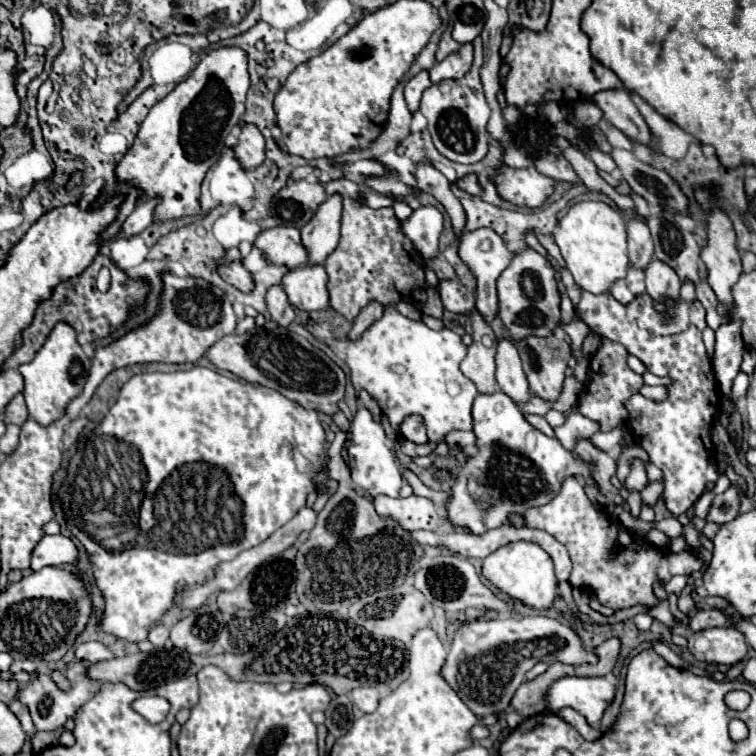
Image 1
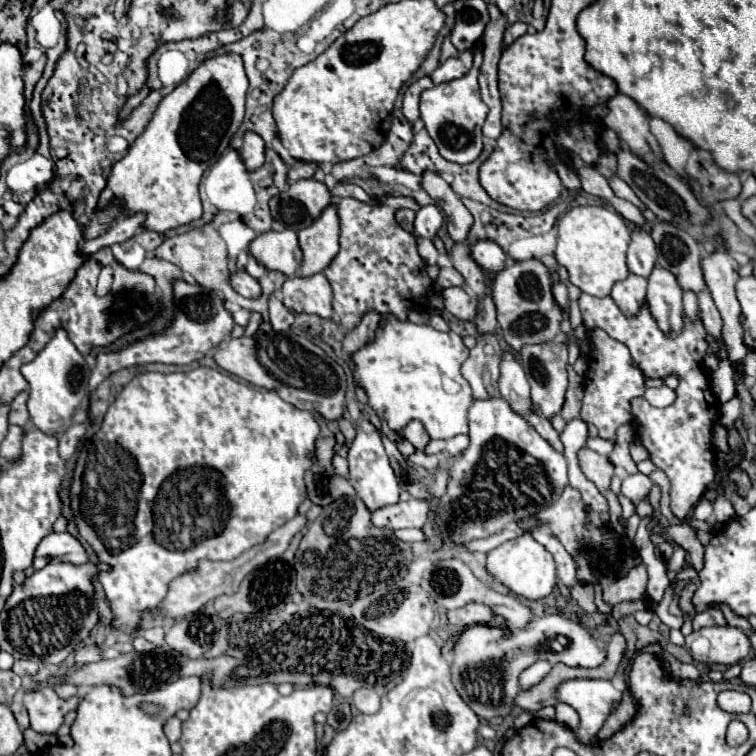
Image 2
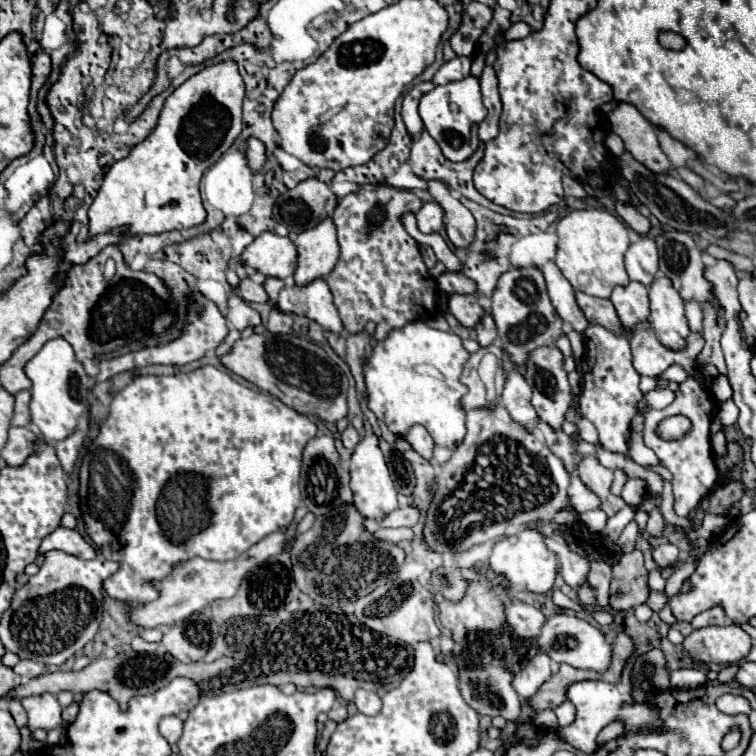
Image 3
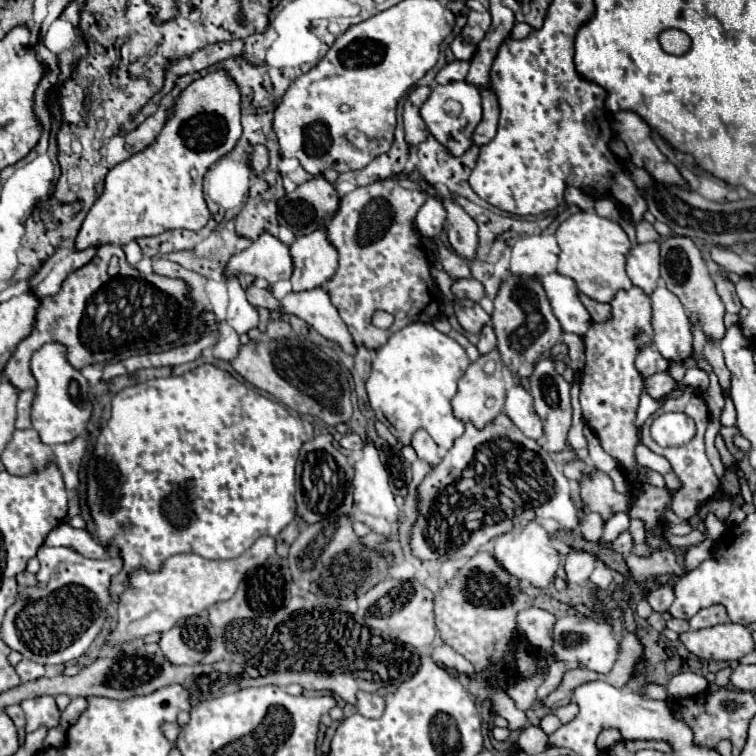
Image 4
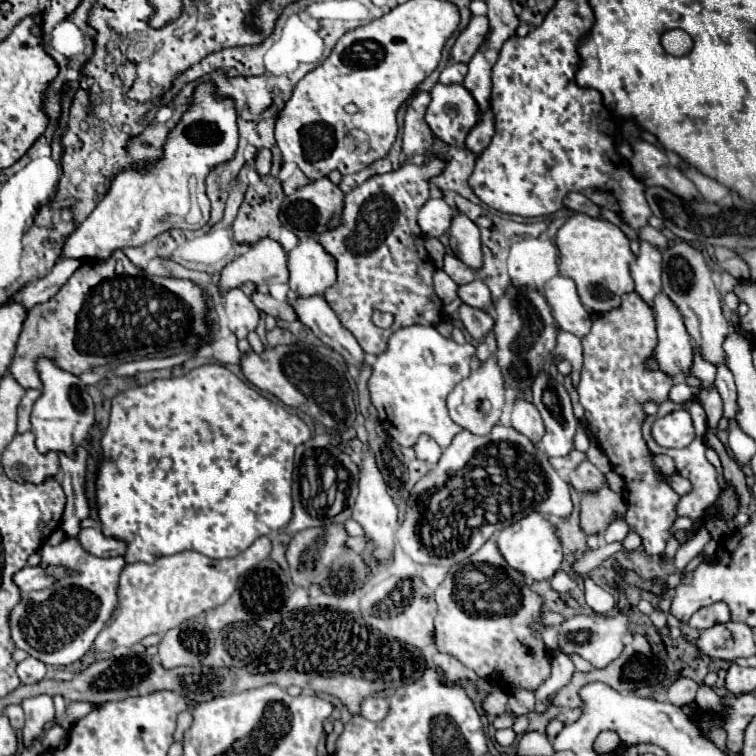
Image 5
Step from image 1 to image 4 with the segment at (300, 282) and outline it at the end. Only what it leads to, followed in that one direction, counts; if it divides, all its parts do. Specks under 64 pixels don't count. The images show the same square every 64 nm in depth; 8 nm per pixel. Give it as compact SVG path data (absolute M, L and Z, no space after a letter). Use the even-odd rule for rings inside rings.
M314 288L312 292L290 292L282 300L284 310L272 311L270 319L279 319L283 314L294 314L308 322L320 336L338 344L342 352L354 356L358 346L354 344L352 334L346 324L340 320L334 304L328 300L324 288Z

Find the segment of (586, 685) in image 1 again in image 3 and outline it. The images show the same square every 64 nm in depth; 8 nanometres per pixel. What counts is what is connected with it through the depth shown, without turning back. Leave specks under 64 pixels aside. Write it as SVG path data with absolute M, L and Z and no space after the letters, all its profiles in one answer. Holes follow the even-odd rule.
M586 680L586 682L576 682L568 688L566 692L568 700L576 706L576 722L567 727L559 727L557 734L576 750L584 754L592 754L596 750L596 736L598 732L608 726L610 722L622 722L626 732L658 732L662 728L660 720L660 710L650 704L650 702L634 702L632 694L620 694L614 684L608 684L604 680Z

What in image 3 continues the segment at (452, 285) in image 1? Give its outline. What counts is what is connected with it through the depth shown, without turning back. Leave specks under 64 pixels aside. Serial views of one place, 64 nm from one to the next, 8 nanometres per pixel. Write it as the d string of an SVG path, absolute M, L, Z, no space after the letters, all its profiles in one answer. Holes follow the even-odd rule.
M450 296L448 306L452 316L466 328L476 328L484 316L484 310L476 302L476 296Z

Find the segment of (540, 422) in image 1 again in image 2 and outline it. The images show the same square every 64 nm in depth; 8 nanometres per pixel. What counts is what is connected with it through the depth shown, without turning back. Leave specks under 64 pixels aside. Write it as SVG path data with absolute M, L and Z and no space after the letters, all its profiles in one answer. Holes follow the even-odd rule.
M532 414L532 416L528 416L528 422L532 424L532 428L534 428L544 440L548 440L548 444L550 444L554 450L558 450L558 452L564 454L564 444L562 444L562 440L560 440L560 434L552 428L550 420L544 420L544 416L540 416L540 414Z

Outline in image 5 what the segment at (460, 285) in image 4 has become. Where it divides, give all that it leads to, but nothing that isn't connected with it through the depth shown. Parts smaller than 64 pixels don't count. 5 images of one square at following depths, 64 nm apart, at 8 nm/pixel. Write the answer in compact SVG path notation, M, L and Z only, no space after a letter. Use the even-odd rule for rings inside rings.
M476 278L470 284L460 286L458 288L458 296L464 300L464 304L468 304L472 308L478 308L478 310L486 312L488 308L494 308L494 302L492 302L492 296L490 296L490 288L480 278Z

